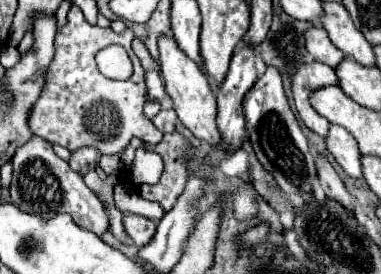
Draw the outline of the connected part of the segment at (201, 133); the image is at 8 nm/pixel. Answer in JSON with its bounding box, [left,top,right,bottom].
[158,37,222,147]

